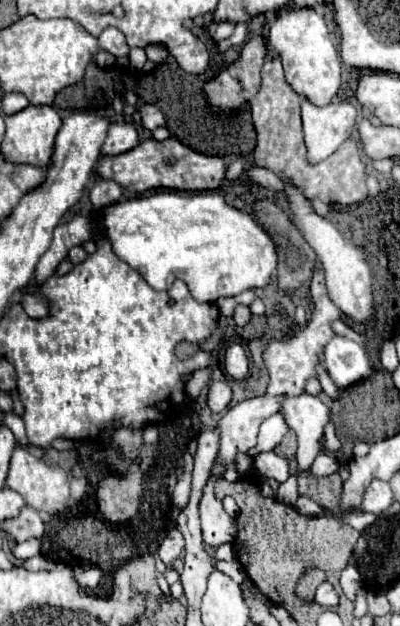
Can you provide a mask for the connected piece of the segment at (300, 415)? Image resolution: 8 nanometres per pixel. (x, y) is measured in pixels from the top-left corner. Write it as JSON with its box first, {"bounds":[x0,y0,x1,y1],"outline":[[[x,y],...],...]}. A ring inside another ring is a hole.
{"bounds":[281,395,329,469],"outline":[[[295,395],[289,399],[281,399],[281,411],[287,425],[297,433],[297,461],[301,469],[307,469],[317,453],[319,439],[323,435],[323,427],[329,419],[329,407],[315,395]]]}

